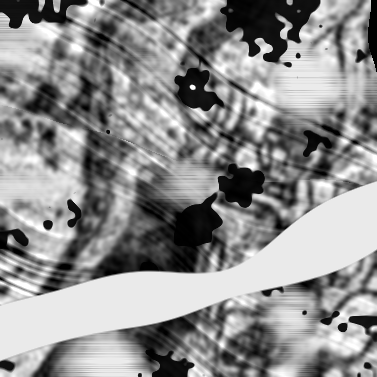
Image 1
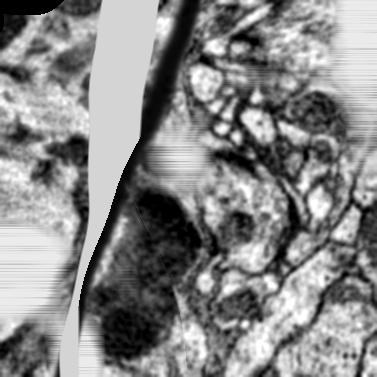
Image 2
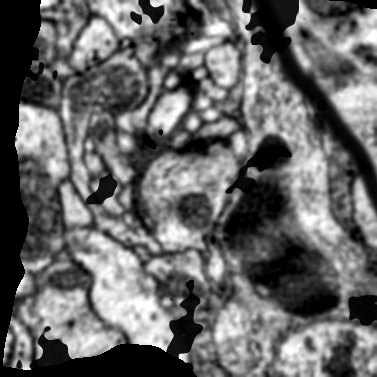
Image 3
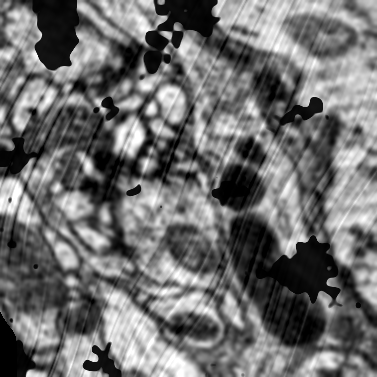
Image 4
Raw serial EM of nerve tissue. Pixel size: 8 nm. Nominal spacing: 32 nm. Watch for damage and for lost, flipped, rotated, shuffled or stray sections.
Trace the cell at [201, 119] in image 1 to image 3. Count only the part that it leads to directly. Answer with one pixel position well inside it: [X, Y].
[224, 63]

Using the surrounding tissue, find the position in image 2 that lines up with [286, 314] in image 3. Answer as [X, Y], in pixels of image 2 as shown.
[143, 359]

